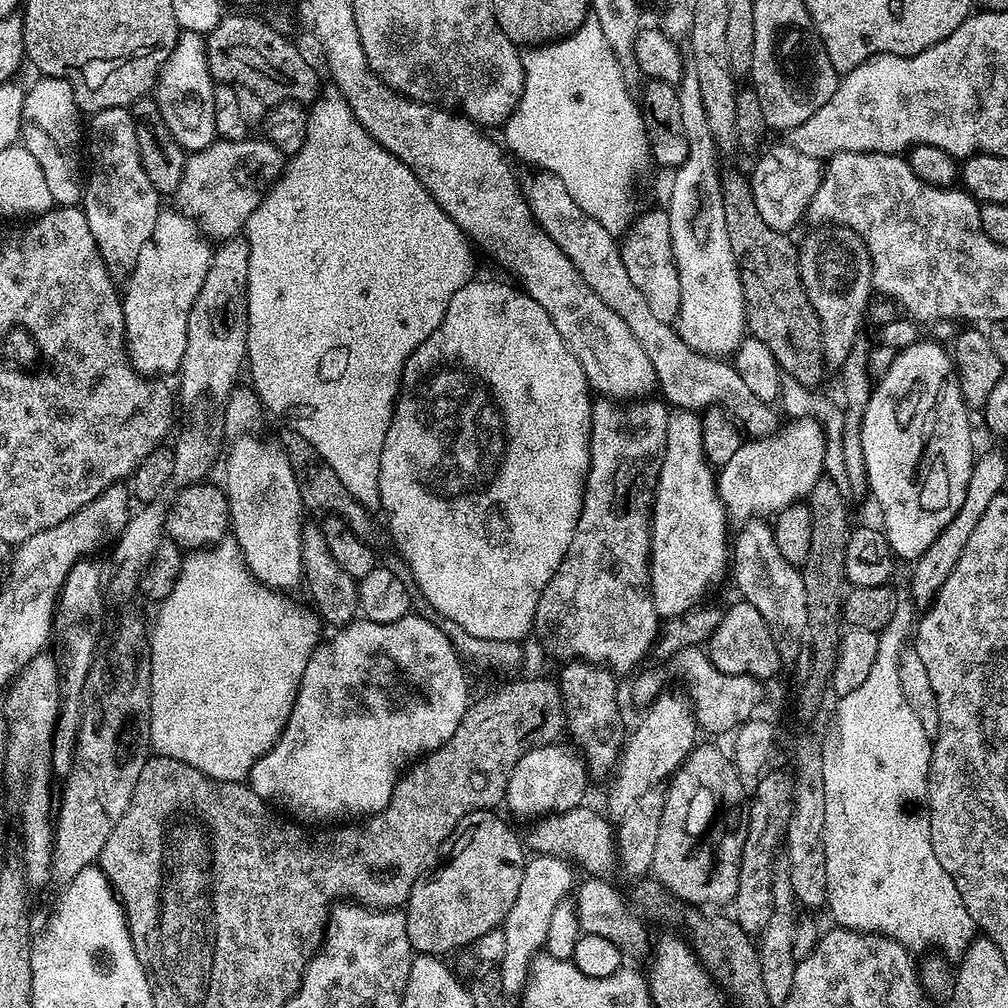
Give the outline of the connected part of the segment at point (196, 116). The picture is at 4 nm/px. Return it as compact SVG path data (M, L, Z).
M184 32L176 42L176 49L161 68L154 89L154 99L166 126L174 138L191 154L206 150L218 139L214 126L214 90L216 84L210 74L208 50L203 35Z

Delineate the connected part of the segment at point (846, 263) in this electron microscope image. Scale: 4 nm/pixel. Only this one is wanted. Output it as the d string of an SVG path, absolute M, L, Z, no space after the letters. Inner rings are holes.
M839 226L821 228L821 232L810 233L804 245L799 245L800 277L806 298L810 298L814 314L818 314L824 359L829 365L843 366L861 335L860 323L865 323L868 302L874 296L872 259L858 233Z

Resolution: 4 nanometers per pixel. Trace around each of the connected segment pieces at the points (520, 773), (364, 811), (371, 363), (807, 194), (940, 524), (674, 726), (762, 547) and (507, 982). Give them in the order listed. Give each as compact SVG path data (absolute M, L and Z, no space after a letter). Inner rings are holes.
M568 742L547 744L524 752L510 774L506 808L516 816L539 818L553 812L565 812L585 803L590 777L583 756Z
M409 614L398 618L398 622L370 622L363 618L356 618L351 623L344 625L343 627L337 627L332 633L333 636L329 638L321 639L317 644L316 649L310 654L310 662L306 662L306 671L302 674L302 682L298 686L298 694L296 695L296 701L294 702L294 710L290 710L290 718L286 722L286 726L282 730L282 734L274 742L274 746L266 754L262 754L262 758L258 758L258 762L254 762L254 766L248 769L248 779L246 781L248 787L254 790L254 794L258 794L258 798L262 798L268 806L279 806L293 821L296 822L308 822L304 820L332 820L328 822L356 822L361 818L367 818L375 816L377 812L380 812L387 806L392 797L392 791L397 782L399 782L401 776L420 759L421 756L426 756L428 753L440 748L450 738L450 734L454 734L454 730L458 730L458 722L462 722L462 718L466 714L468 705L470 703L470 695L468 696L468 676L464 673L465 661L462 659L461 653L456 651L456 646L453 644L451 638L444 633L441 628L434 622L430 622L424 616L417 616L415 614Z
M320 112L320 128L308 128L308 137L306 142L302 142L302 150L298 150L295 155L285 163L284 170L280 177L273 182L272 187L268 189L268 193L262 198L262 202L258 206L258 210L254 210L254 214L250 214L246 225L246 241L249 244L249 282L248 282L248 350L246 359L246 372L252 375L250 387L256 392L256 396L260 399L261 405L265 409L268 408L276 416L285 416L288 420L296 420L294 430L298 434L302 434L302 438L306 438L306 442L310 442L314 446L314 450L318 450L318 454L322 454L322 458L334 470L334 474L338 474L338 478L346 486L346 490L350 490L350 494L360 504L367 506L369 509L376 510L380 508L380 495L378 494L378 466L382 458L382 442L386 442L386 430L390 430L390 422L392 421L392 408L396 405L396 395L400 393L400 375L406 366L406 362L410 358L410 354L414 354L414 350L418 346L422 346L422 342L426 342L426 338L430 338L430 334L434 334L434 330L438 330L438 326L442 322L442 318L446 314L446 306L450 306L450 298L454 298L454 294L458 294L458 290L462 290L462 286L466 286L468 281L473 279L472 272L472 250L469 237L465 236L464 231L455 224L450 217L442 210L442 206L438 206L438 202L434 202L434 198L426 190L426 186L422 186L419 178L410 171L409 168L398 158L394 158L394 154L390 154L378 142L374 142L374 138L370 138L370 134L361 124L356 128L344 128L344 136L328 136L328 112Z
M791 143L776 144L772 149L759 153L756 165L750 171L750 183L754 202L758 202L758 210L766 226L774 226L774 230L791 233L792 227L801 219L805 219L810 202L814 198L814 190L818 190L820 179L824 176L821 161L810 154L802 154L802 150L792 147Z
M923 338L916 344L897 351L884 376L875 381L872 396L860 423L864 474L867 491L872 491L880 516L884 519L882 531L893 553L907 562L915 562L930 542L958 514L970 482L974 453L972 454L972 424L968 421L970 409L964 403L956 362L943 343Z
M661 691L660 695L647 705L645 712L648 713L641 718L640 725L633 732L631 729L627 735L611 777L612 801L609 802L608 808L613 812L613 817L618 818L623 812L630 810L630 805L641 794L646 794L646 790L661 783L660 779L663 781L671 777L697 743L698 725L693 705L683 695L680 697L678 693L668 691Z
M753 518L739 525L734 543L730 548L730 580L736 583L739 595L758 614L762 614L764 625L776 643L781 665L788 666L800 656L800 640L805 639L807 624L806 588L803 586L801 569L786 562L778 550L778 542L772 537L772 525L767 519ZM797 604L800 605L798 608Z
M536 854L525 863L522 883L518 886L514 906L510 906L510 914L506 914L502 925L506 938L506 952L498 964L498 969L501 972L502 990L505 994L523 992L524 984L528 981L532 957L543 949L540 947L547 942L548 935L552 932L552 919L555 918L560 903L567 896L569 899L573 891L572 871L574 871L573 865L557 856Z

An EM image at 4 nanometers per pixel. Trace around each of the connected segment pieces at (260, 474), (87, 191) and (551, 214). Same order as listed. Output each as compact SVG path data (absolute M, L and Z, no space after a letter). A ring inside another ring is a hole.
M259 435L237 436L231 441L232 449L228 452L228 465L224 472L228 477L222 480L228 494L228 518L230 532L244 555L244 565L252 572L253 578L273 590L289 590L301 587L304 575L302 560L303 528L306 523L306 509L290 458L286 458L279 443L263 444Z
M111 108L110 110L98 110L91 113L89 122L86 124L86 132L88 128L88 152L92 155L92 169L86 172L86 179L82 184L82 207L86 214L86 222L90 222L90 234L94 234L94 242L98 246L98 250L102 254L104 263L109 269L117 270L121 268L122 273L131 272L136 259L138 258L138 250L142 250L142 246L146 246L146 238L150 238L150 233L154 231L154 222L158 222L158 214L162 210L162 194L158 190L154 190L154 182L150 182L150 177L146 174L146 170L142 166L142 154L138 150L138 134L136 133L136 117L128 108Z
M536 170L533 173L522 184L532 217L540 229L560 247L562 254L574 262L586 286L590 286L590 290L594 290L594 294L598 294L598 298L602 298L602 302L606 302L606 306L610 306L610 310L614 310L614 314L618 314L618 318L630 326L630 334L638 338L638 346L642 346L646 358L650 358L650 366L654 366L658 392L661 392L659 395L673 409L701 410L700 408L708 408L711 404L721 404L733 416L729 417L749 437L773 435L778 428L777 409L769 401L750 394L750 386L742 382L742 374L727 359L703 356L682 342L679 331L669 321L654 318L642 290L638 290L634 282L630 282L630 274L626 274L617 237L608 232L606 226L594 222L594 218L590 218L590 214L586 214L586 210L582 210L574 198L570 198L566 186L562 186L553 172Z

